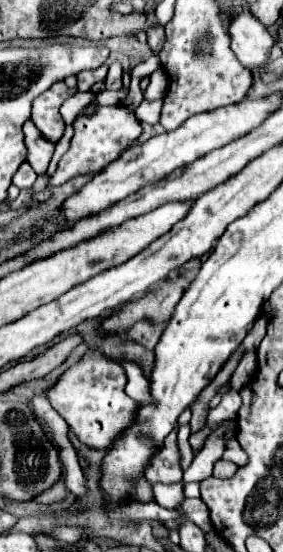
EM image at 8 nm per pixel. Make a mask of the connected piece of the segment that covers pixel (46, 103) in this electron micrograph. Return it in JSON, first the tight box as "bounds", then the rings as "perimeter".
{"bounds":[31,82,77,142],"perimeter":[[[55,82],[49,90],[45,90],[41,96],[33,100],[31,118],[37,124],[37,128],[47,136],[47,140],[57,142],[65,132],[65,122],[59,114],[61,104],[71,98],[77,90],[71,90],[65,86],[65,82]]]}

